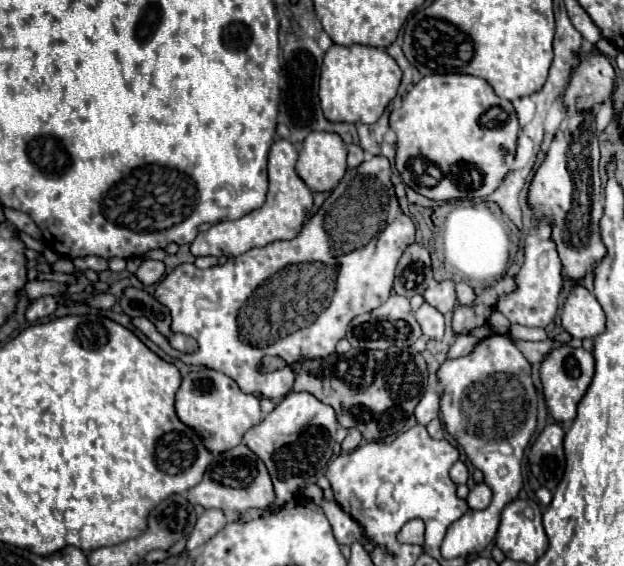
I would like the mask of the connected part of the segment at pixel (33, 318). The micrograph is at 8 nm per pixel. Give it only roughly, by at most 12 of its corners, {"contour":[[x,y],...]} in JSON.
{"contour":[[44,296],[28,307],[25,317],[36,322],[53,314],[58,300]]}

